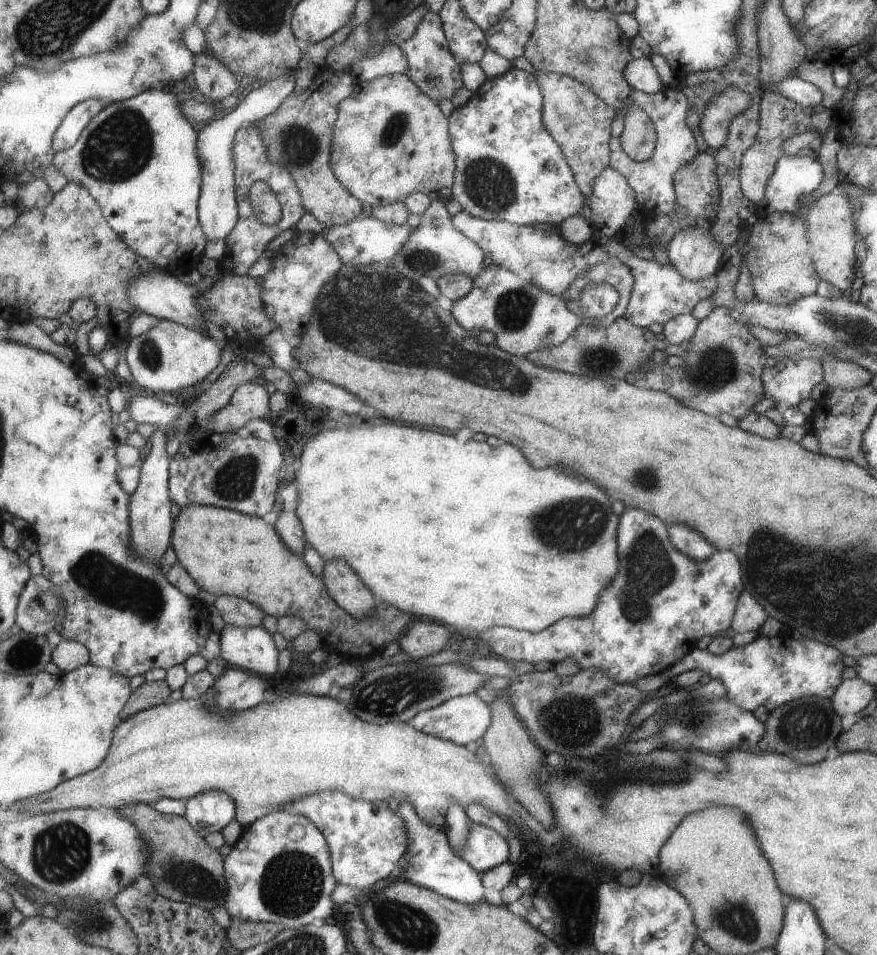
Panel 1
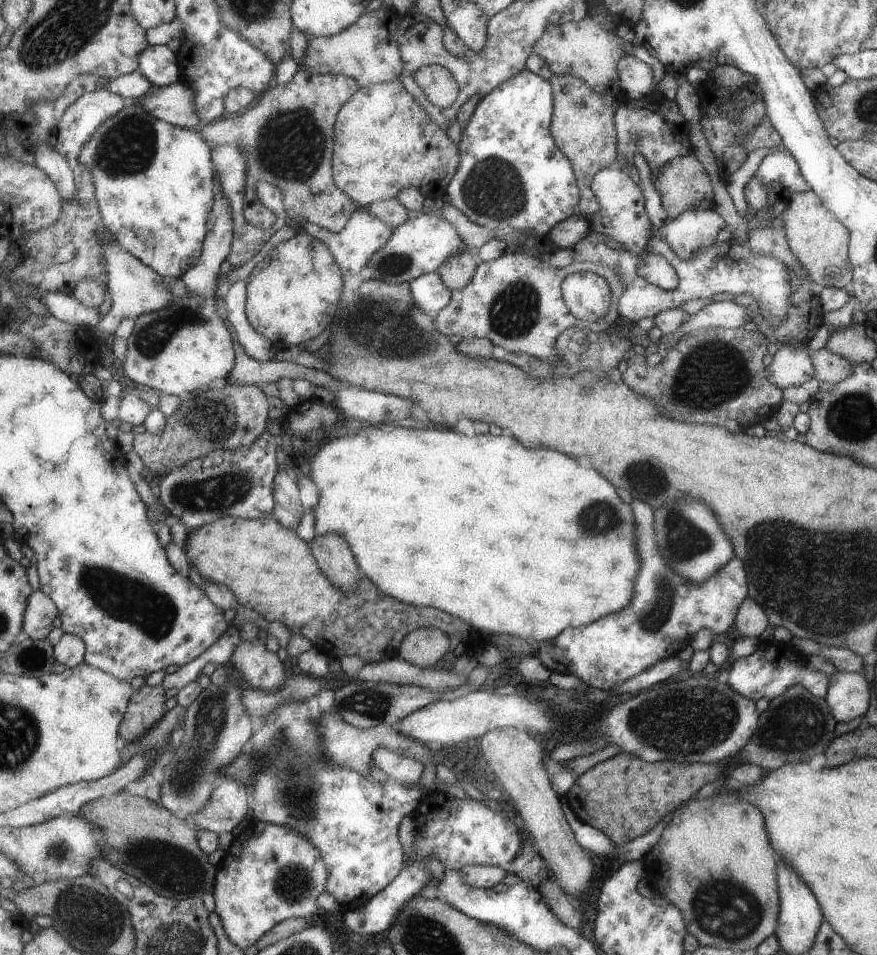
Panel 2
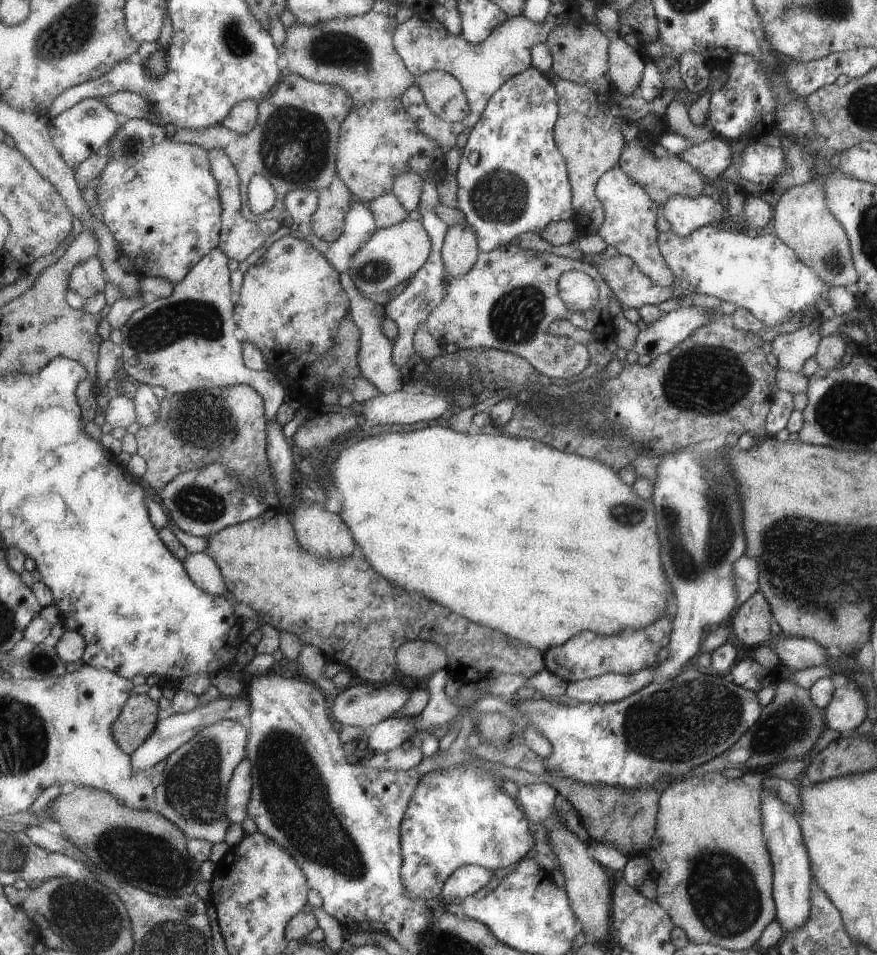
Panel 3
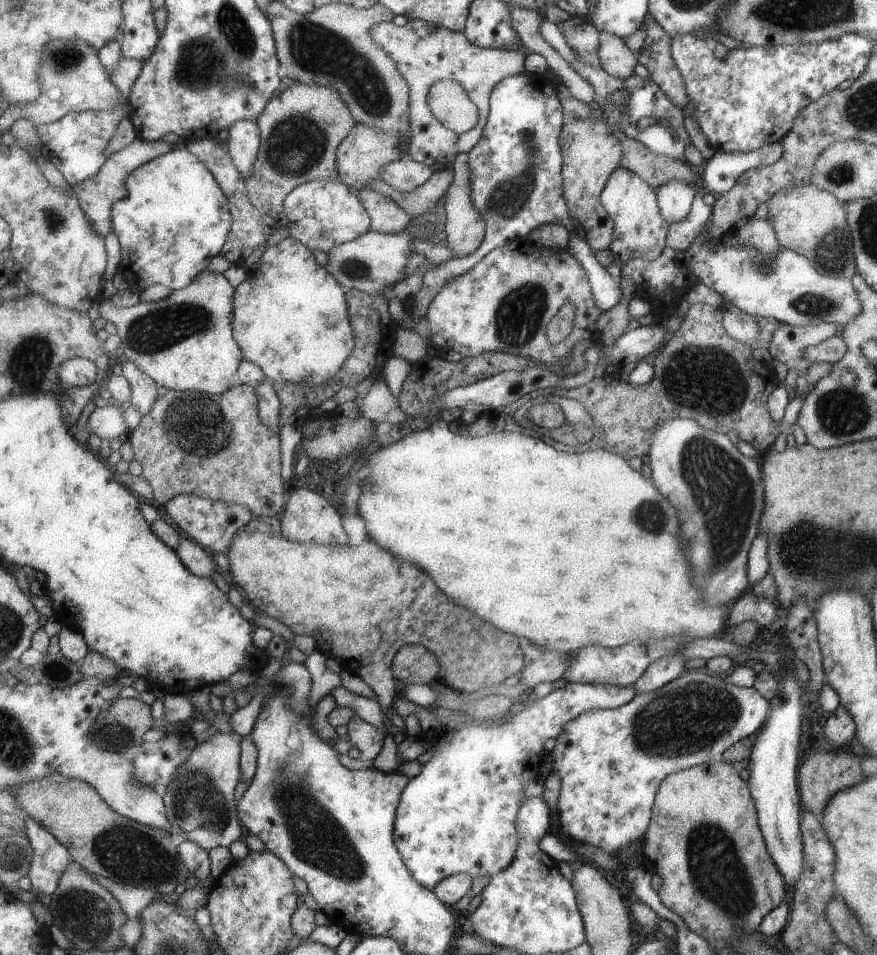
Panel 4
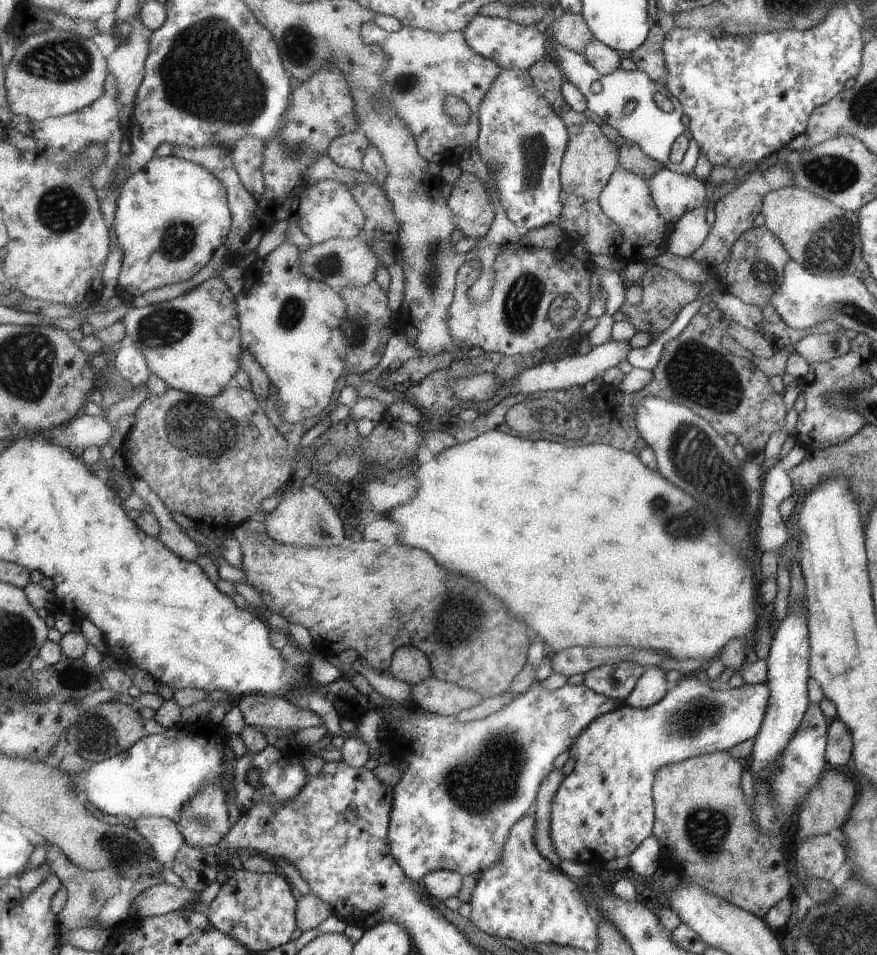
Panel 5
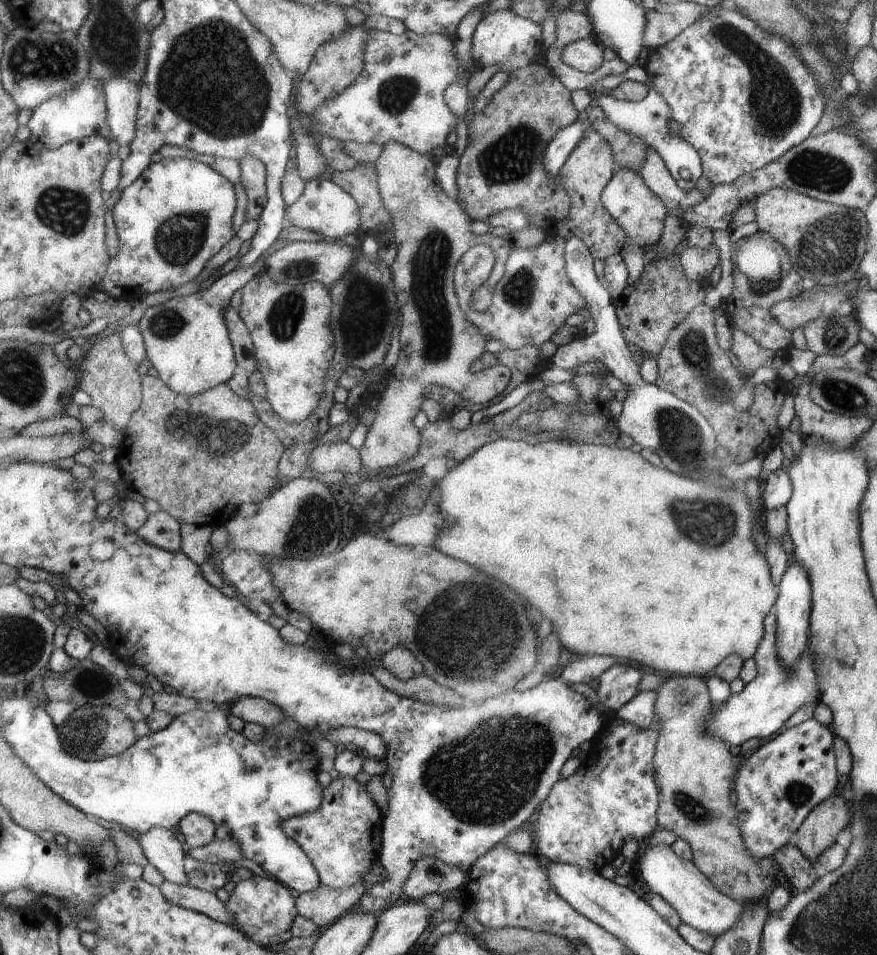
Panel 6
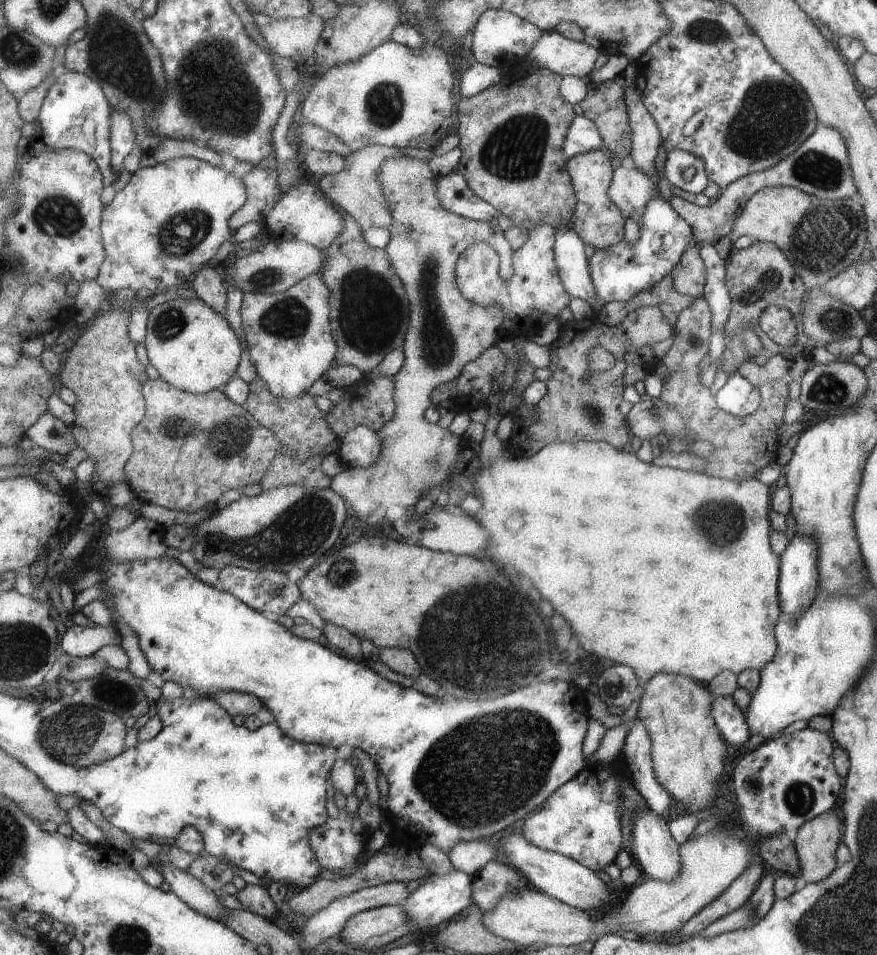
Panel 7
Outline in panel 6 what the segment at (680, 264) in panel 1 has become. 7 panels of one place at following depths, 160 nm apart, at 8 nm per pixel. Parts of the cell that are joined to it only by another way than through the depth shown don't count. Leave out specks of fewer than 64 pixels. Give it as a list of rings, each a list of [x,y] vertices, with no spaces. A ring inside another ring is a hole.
[[[646,147],[644,161],[638,172],[645,181],[647,188],[650,188],[651,192],[654,192],[662,200],[662,203],[666,205],[666,210],[669,213],[687,211],[691,207],[695,207],[701,203],[705,198],[705,192],[695,188],[689,189],[688,191],[681,188],[679,184],[675,182],[674,177],[670,175],[670,171],[663,162],[662,157],[660,157],[658,152],[651,147]]]

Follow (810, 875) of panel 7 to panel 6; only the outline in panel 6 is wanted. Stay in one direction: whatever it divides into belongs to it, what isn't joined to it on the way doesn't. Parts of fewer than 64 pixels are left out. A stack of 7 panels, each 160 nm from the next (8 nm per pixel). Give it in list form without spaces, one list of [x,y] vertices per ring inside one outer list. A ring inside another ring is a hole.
[[[833,790],[833,794],[813,805],[813,808],[810,808],[810,811],[805,815],[803,822],[795,832],[796,847],[803,853],[804,857],[808,858],[811,864],[814,864],[814,858],[820,855],[823,849],[836,842],[838,832],[849,822],[847,802],[839,794],[834,793],[837,790]]]

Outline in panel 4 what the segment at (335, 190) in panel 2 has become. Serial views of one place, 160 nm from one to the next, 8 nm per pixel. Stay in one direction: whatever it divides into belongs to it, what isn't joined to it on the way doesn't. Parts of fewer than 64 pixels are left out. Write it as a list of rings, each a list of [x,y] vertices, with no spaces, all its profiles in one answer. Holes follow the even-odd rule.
[[[297,82],[278,97],[273,97],[257,119],[261,129],[262,143],[251,174],[244,177],[248,195],[255,208],[286,223],[284,202],[292,190],[314,180],[341,180],[338,169],[338,146],[358,122],[343,95],[336,88]],[[138,136],[129,146],[112,154],[102,166],[101,172],[94,174],[94,177],[85,179],[78,185],[72,186],[79,202],[81,203],[82,209],[85,211],[87,218],[91,221],[93,230],[97,231],[98,235],[103,240],[106,240],[106,238],[114,231],[112,227],[113,205],[128,194],[125,184],[127,175],[132,173],[138,166],[148,163],[150,160],[153,160],[158,156],[167,154],[173,149],[188,146],[191,141],[193,140],[178,138],[174,143],[170,144],[162,139],[150,141]]]

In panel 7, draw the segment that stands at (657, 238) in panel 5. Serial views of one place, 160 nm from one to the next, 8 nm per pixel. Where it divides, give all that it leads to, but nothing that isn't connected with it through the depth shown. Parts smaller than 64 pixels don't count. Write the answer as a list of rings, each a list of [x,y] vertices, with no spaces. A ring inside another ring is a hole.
[[[621,165],[613,167],[613,182],[610,183],[607,189],[607,196],[610,197],[613,204],[618,205],[626,219],[637,223],[639,227],[642,225],[642,216],[647,202],[657,194],[656,178],[652,179],[647,173],[642,173],[635,167],[629,169]]]

